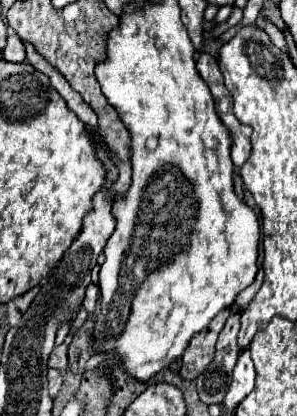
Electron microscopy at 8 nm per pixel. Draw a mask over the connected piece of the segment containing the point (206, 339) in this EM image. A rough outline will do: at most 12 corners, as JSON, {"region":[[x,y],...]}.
{"region":[[221,310],[191,338],[179,374],[195,380],[213,360],[215,340],[229,318]]}

